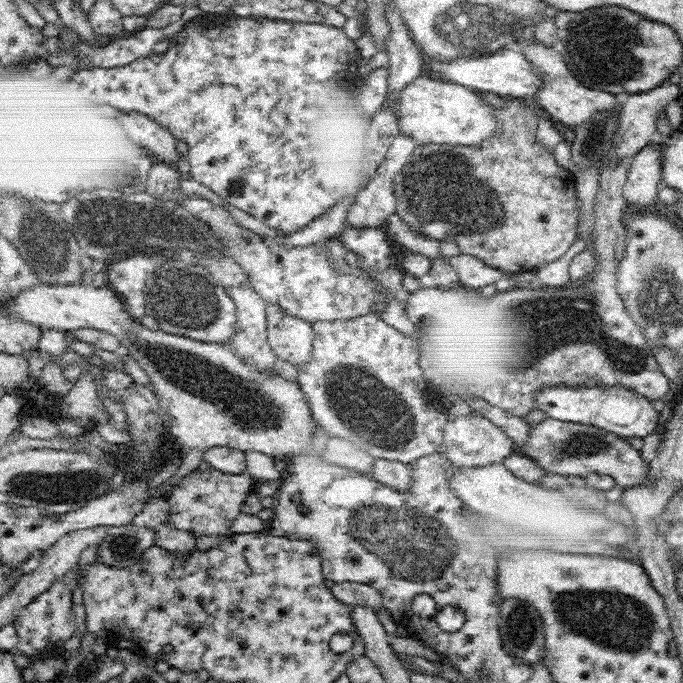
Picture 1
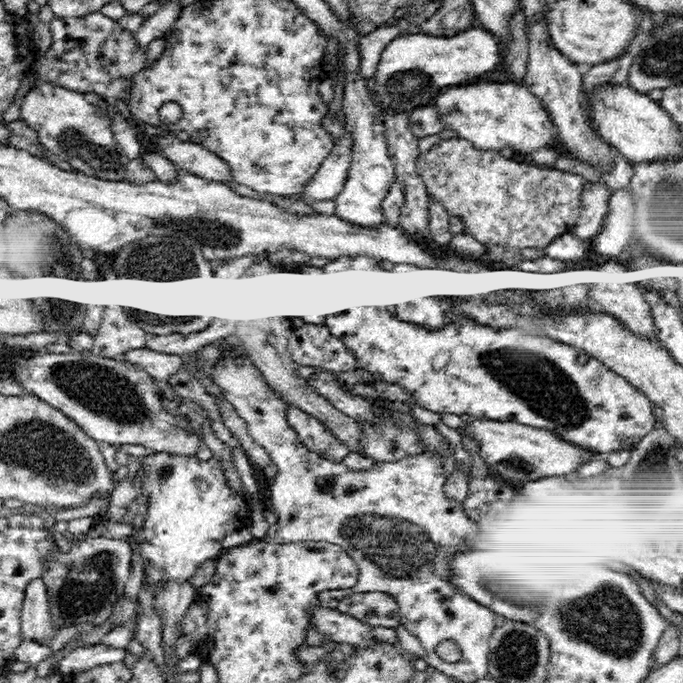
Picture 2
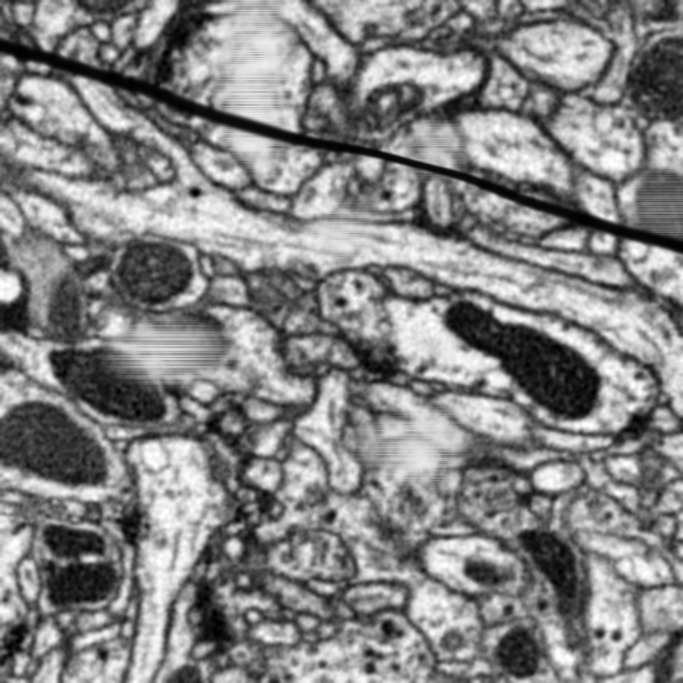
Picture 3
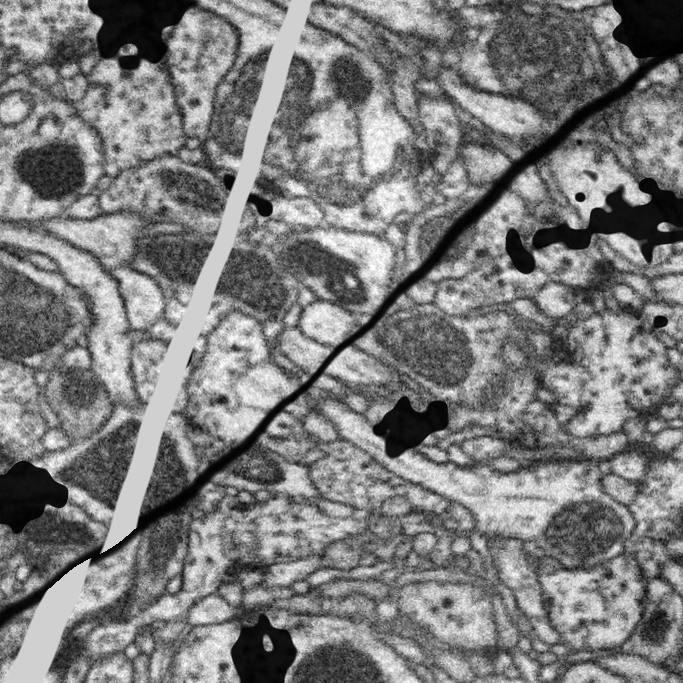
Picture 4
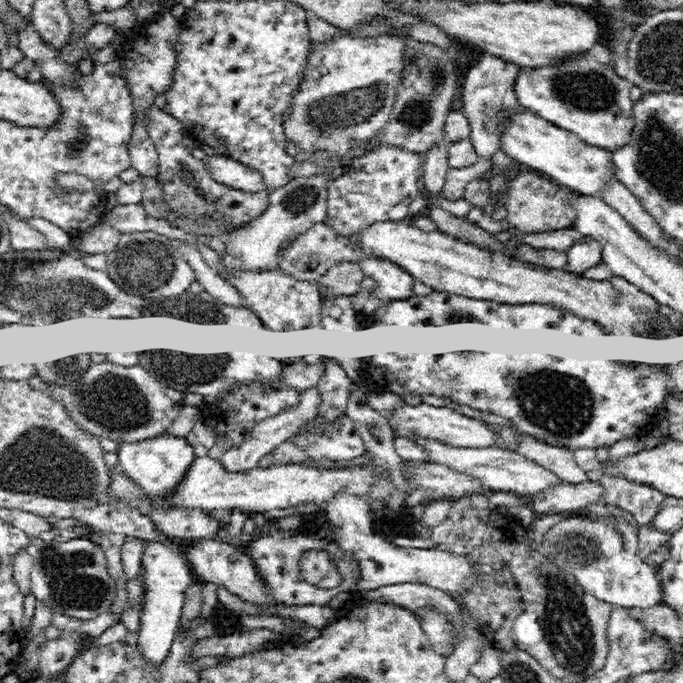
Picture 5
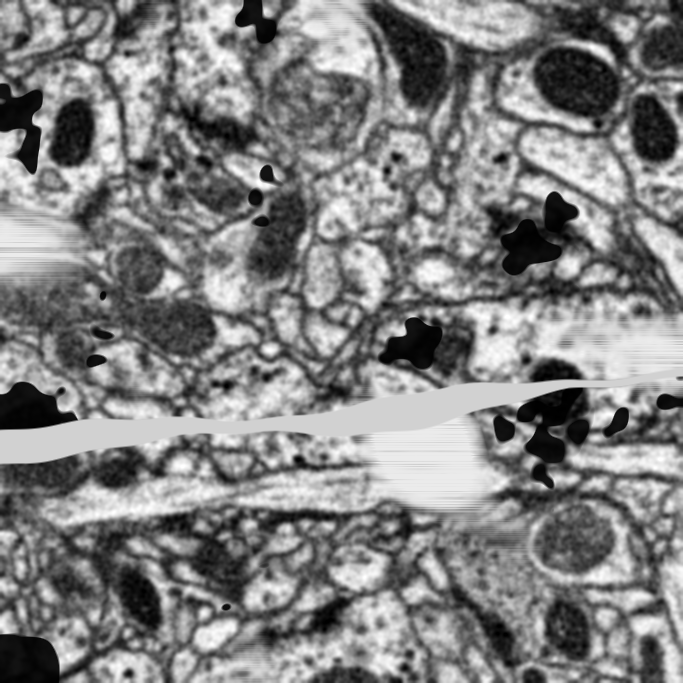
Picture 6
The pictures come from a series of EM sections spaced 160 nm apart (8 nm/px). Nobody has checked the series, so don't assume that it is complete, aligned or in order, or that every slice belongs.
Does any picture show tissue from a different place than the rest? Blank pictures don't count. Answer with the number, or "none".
none

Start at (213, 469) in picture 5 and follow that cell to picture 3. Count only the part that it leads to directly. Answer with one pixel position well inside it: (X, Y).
(266, 475)

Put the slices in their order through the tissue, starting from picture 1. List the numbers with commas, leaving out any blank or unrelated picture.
1, 2, 3, 5, 6, 4

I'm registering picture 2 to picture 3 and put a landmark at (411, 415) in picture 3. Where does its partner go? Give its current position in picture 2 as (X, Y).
(408, 437)

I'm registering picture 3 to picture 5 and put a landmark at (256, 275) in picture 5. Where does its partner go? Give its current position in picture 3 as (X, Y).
(259, 281)

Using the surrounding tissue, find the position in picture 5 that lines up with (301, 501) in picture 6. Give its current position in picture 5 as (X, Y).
(300, 499)

